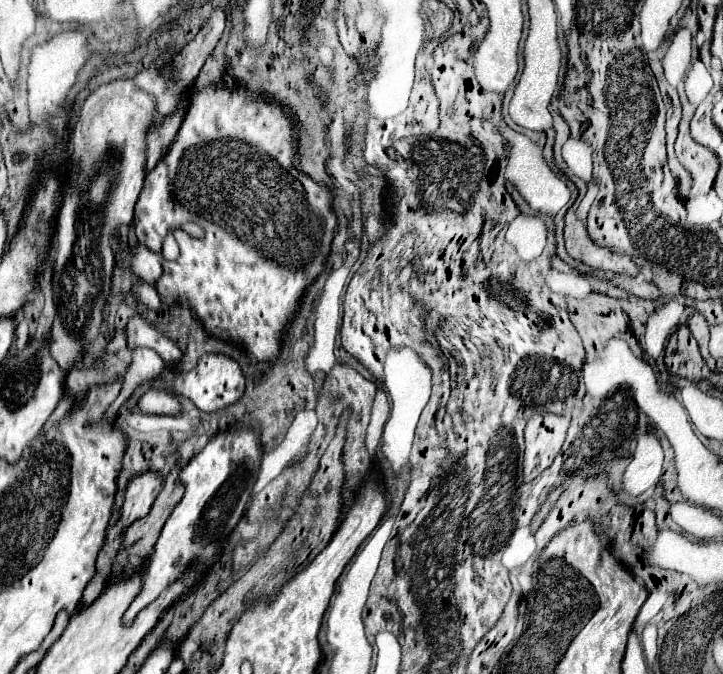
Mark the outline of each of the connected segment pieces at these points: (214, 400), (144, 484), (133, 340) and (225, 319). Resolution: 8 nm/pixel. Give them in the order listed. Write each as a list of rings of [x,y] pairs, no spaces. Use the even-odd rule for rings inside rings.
[[[204,354],[198,360],[198,366],[188,374],[174,376],[170,370],[162,372],[164,384],[178,396],[190,398],[200,410],[204,412],[216,412],[226,408],[228,404],[234,404],[244,394],[244,376],[236,360],[232,360],[226,354]]]
[[[154,472],[140,474],[128,484],[124,504],[120,510],[120,522],[124,528],[128,528],[134,520],[140,520],[150,512],[156,496],[162,490],[162,484],[162,476]]]
[[[132,316],[128,320],[128,326],[126,326],[126,338],[128,338],[128,348],[134,350],[134,348],[152,348],[152,332],[158,332],[154,330],[154,326],[146,324],[140,316]]]
[[[208,86],[192,98],[192,104],[190,104],[190,108],[188,108],[188,112],[182,120],[182,126],[180,126],[180,130],[174,138],[174,144],[170,146],[168,156],[162,162],[158,162],[158,166],[148,174],[146,186],[144,186],[140,200],[138,200],[140,210],[136,214],[136,236],[138,236],[140,244],[148,246],[152,252],[162,256],[164,238],[168,234],[174,234],[178,248],[180,248],[180,254],[178,254],[176,260],[164,260],[164,264],[162,264],[164,272],[162,272],[160,280],[156,282],[156,288],[158,288],[160,296],[164,298],[164,302],[166,304],[186,302],[214,336],[234,336],[234,340],[238,340],[256,360],[262,360],[262,362],[270,362],[278,356],[280,336],[282,336],[286,324],[294,318],[294,312],[298,308],[300,298],[304,296],[308,286],[318,278],[318,274],[324,270],[326,258],[328,258],[328,252],[330,252],[330,244],[332,244],[332,238],[334,238],[334,232],[336,232],[336,226],[338,226],[336,224],[338,218],[332,212],[330,190],[296,170],[294,148],[296,148],[296,130],[292,126],[292,118],[288,114],[288,110],[284,110],[278,102],[252,98],[246,86]],[[188,222],[200,224],[204,228],[204,236],[202,238],[190,236],[182,228]]]

